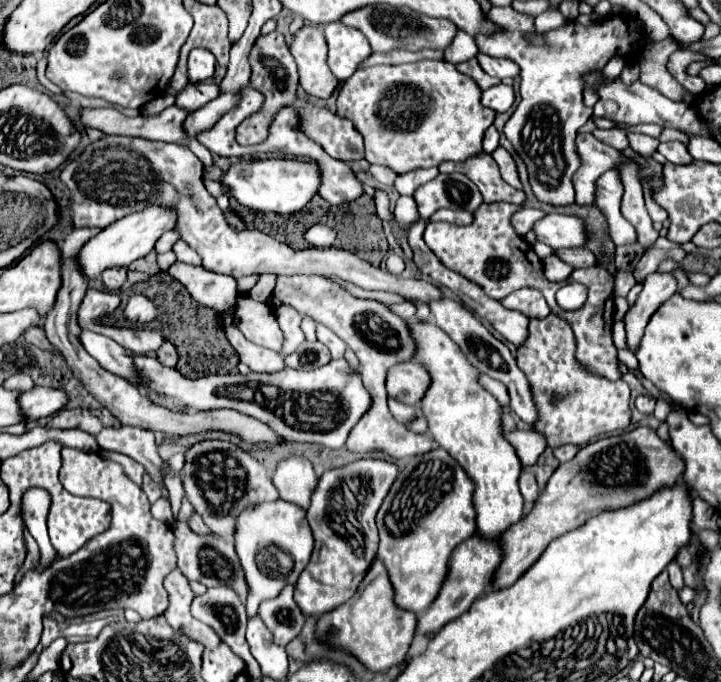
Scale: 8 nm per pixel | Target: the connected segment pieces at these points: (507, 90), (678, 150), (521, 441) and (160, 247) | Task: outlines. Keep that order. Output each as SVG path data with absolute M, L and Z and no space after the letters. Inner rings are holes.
M497 84L489 90L485 90L481 96L481 104L495 112L507 112L513 106L513 102L515 102L513 88L505 86L505 84Z
M667 142L667 144L659 144L659 152L675 164L687 164L693 160L693 156L689 154L689 150L681 144L681 142Z
M513 430L513 432L505 432L505 438L513 444L523 468L533 466L539 458L539 454L545 450L547 442L545 438L539 436L539 432L535 430Z
M165 232L159 240L157 240L157 244L155 244L155 252L167 252L167 250L171 250L171 246L175 244L175 240L179 240L179 236L175 234L175 232Z

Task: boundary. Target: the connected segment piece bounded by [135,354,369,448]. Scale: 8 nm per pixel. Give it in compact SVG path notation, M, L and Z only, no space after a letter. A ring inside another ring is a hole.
M135 354L135 360L137 360L137 368L141 368L141 372L145 372L145 376L149 376L149 380L153 380L153 388L187 404L189 408L193 408L193 410L233 408L233 410L239 410L243 414L249 414L261 422L269 424L275 432L279 432L287 440L295 440L295 442L309 442L309 444L321 444L327 448L341 448L341 446L345 446L345 440L347 440L351 428L357 424L357 420L369 408L369 394L365 392L365 388L361 384L361 376L351 372L343 358L331 360L329 364L315 368L315 370L285 368L275 374L249 372L247 376L243 376L243 374L211 374L211 376L203 376L197 380L189 380L189 378L181 376L181 372L177 368L163 366L155 356L149 356L149 354Z

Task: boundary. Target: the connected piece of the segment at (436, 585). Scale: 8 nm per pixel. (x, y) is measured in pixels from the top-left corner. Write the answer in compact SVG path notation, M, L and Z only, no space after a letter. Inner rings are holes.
M443 448L413 456L399 472L377 512L381 538L377 556L389 572L399 608L421 614L437 596L451 550L475 534L473 490L469 476Z

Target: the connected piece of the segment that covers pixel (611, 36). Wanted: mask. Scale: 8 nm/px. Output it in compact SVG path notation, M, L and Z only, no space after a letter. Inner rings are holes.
M493 6L487 16L495 24L503 26L507 32L499 36L477 36L479 50L489 56L509 58L521 68L521 102L505 124L505 136L525 160L535 196L541 202L553 206L573 204L575 190L571 184L571 176L579 168L575 136L577 130L593 114L593 110L583 104L581 76L587 70L603 68L615 54L631 60L635 56L633 50L637 50L637 32L629 32L629 38L621 38L617 36L617 22L613 20L605 20L593 26L567 22L561 28L549 30L545 46L537 48L523 40L525 32L535 30L533 16L515 12L511 6Z

